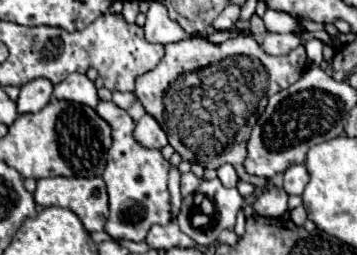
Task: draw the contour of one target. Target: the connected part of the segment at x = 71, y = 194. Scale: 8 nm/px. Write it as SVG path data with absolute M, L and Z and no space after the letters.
M48 177L48 179L38 179L38 187L34 191L34 199L40 207L66 207L72 209L78 219L82 221L84 229L94 233L102 231L104 223L108 219L108 195L106 195L106 185L102 177Z

